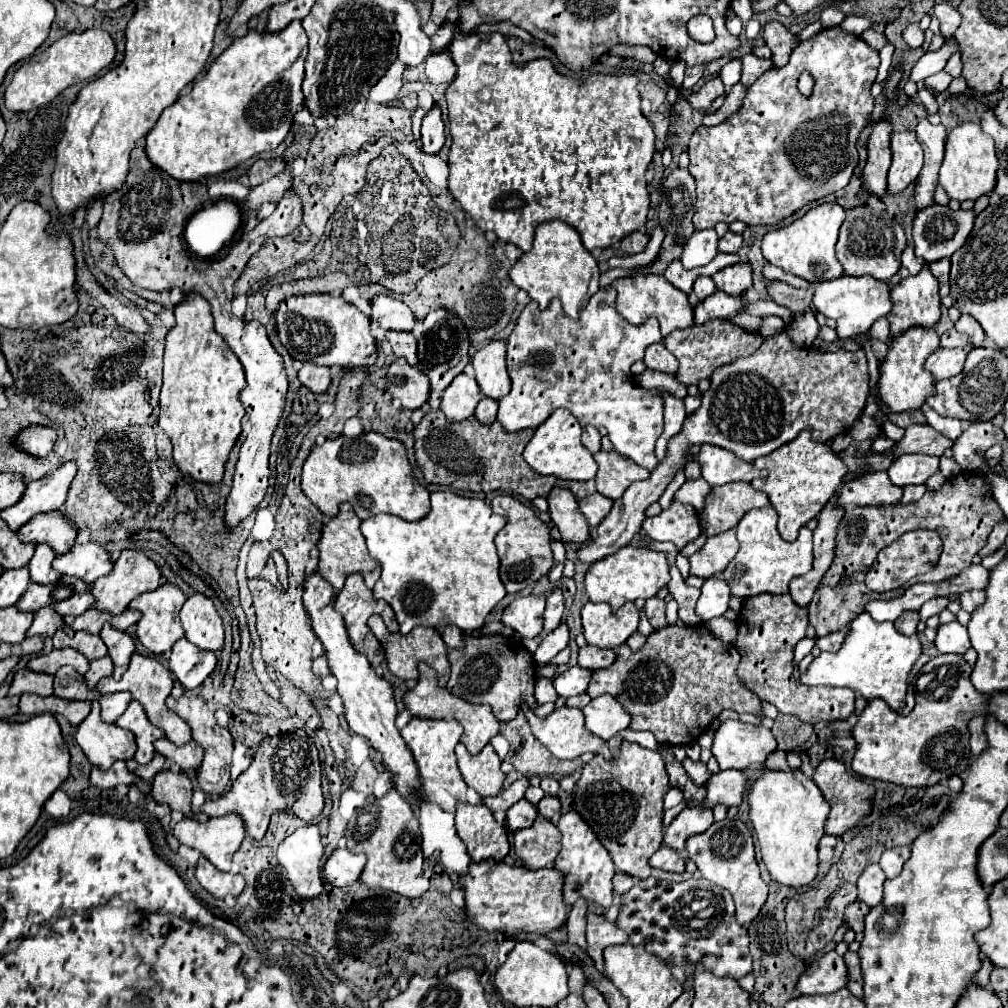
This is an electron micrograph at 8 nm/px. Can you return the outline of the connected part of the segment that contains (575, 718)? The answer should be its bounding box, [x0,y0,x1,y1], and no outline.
[525,708,613,760]

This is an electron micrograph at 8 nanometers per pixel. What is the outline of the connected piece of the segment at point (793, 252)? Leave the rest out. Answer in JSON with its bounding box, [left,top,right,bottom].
[761,202,845,284]

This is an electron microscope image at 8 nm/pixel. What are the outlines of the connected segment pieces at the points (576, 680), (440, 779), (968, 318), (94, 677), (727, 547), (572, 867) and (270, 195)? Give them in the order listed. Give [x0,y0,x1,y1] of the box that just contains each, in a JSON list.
[[553,666,593,698],[401,718,467,812],[955,314,985,346],[85,656,113,688],[689,528,739,578],[555,810,617,910],[243,168,291,218]]

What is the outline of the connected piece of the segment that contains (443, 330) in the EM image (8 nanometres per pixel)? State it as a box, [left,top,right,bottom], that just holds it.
[419,308,471,392]

